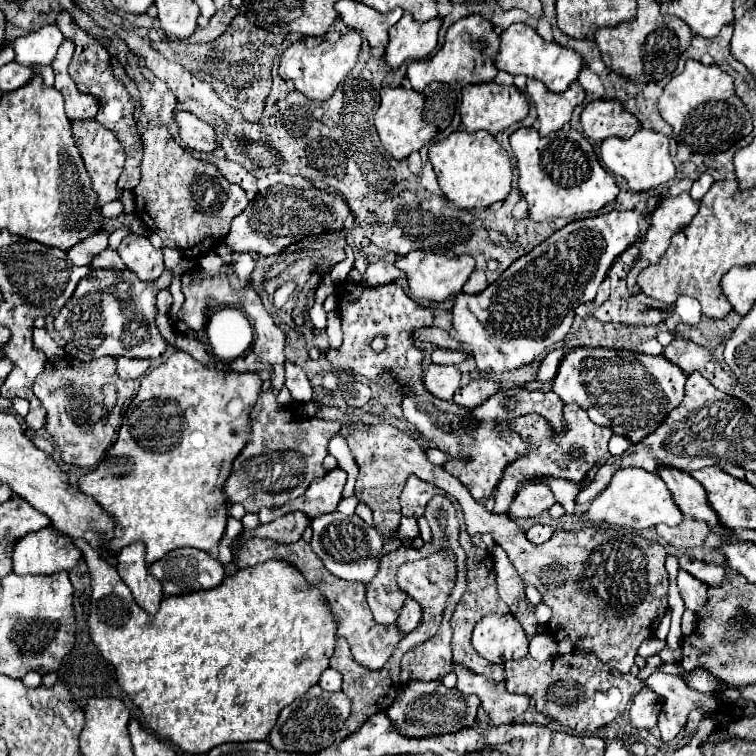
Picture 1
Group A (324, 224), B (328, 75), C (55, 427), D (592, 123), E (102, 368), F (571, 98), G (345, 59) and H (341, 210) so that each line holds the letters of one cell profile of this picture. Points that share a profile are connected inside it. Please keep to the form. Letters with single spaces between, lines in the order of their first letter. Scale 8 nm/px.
A H
B G
C E
D
F

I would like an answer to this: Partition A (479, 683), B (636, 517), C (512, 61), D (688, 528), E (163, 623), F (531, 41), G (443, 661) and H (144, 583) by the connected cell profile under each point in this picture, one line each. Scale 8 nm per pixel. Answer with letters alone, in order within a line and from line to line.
A
B
C F
D
E
G
H

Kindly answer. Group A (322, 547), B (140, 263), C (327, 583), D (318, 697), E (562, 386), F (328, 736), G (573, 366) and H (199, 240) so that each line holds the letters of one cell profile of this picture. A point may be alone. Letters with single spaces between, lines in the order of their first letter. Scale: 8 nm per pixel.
A
B
C
D F
E G
H

